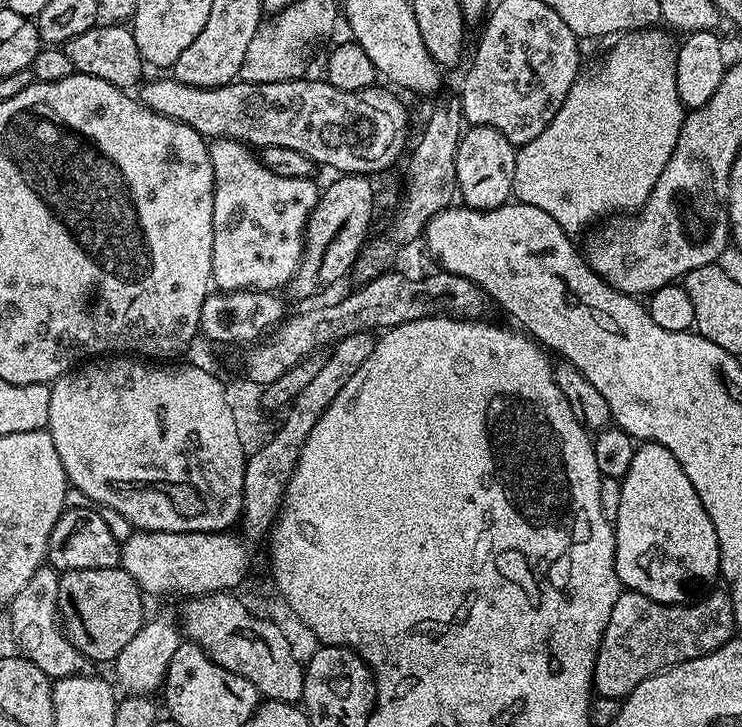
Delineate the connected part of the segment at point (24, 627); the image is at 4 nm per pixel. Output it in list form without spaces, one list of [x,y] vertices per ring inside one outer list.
[[[41,566],[30,578],[22,590],[7,605],[8,624],[12,627],[12,636],[16,639],[19,655],[25,656],[42,674],[53,681],[67,676],[79,676],[85,671],[86,657],[82,655],[64,635],[64,626],[60,623],[60,607],[58,606],[58,590],[61,573],[51,566]]]

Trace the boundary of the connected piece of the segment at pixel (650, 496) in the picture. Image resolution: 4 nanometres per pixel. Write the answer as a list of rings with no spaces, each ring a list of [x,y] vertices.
[[[641,443],[620,485],[622,506],[618,506],[614,531],[621,585],[659,604],[687,604],[707,593],[720,576],[718,534],[714,534],[714,522],[698,498],[698,490],[686,478],[686,470],[678,466],[678,458],[666,446]]]

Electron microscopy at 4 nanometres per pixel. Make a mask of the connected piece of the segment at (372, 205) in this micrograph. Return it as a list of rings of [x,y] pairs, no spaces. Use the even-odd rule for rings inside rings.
[[[340,174],[337,180],[320,193],[312,217],[304,227],[304,253],[298,270],[286,285],[296,300],[308,300],[319,294],[323,288],[336,284],[352,271],[356,257],[369,239],[368,227],[372,224],[372,211],[376,208],[376,196],[372,184],[364,174]]]

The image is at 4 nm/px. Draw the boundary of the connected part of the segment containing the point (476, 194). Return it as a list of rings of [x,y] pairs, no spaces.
[[[471,125],[457,144],[456,187],[463,207],[474,210],[494,210],[513,199],[514,166],[517,145],[490,126]]]

